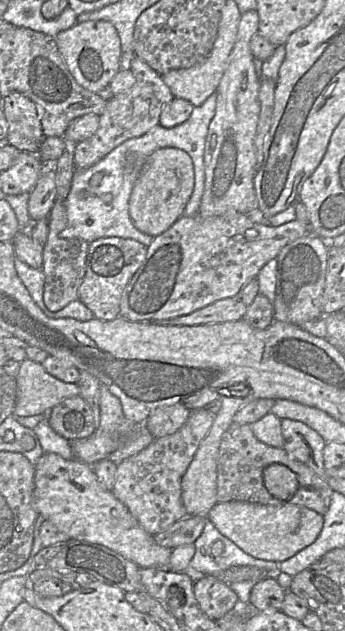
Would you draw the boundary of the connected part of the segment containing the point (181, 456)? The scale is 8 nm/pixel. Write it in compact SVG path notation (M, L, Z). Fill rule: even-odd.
M213 407L192 411L186 423L174 434L154 439L146 448L117 466L115 485L112 490L114 496L128 508L142 528L150 535L155 536L188 516L181 498L181 480L201 442L211 429L214 419L215 409Z

